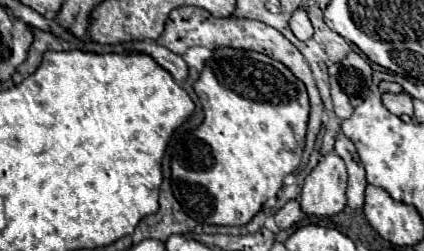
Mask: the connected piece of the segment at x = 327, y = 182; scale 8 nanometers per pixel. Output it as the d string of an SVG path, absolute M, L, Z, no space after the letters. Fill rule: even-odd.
M331 152L319 160L305 178L299 204L309 216L333 216L347 206L347 170L343 160Z

